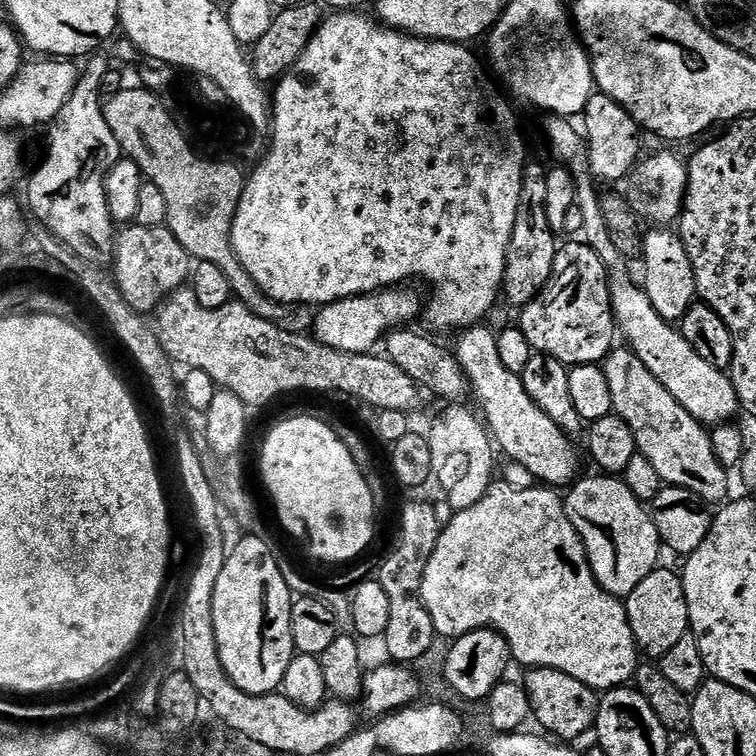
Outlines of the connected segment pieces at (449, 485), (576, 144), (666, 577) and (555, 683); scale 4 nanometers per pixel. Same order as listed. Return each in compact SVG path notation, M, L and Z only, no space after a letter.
M448 406L444 413L432 424L432 432L427 433L430 446L430 462L432 463L432 480L440 483L443 499L447 500L452 508L459 510L474 506L488 493L488 489L494 483L492 477L492 452L494 444L490 439L490 433L481 417L475 411L471 412L464 406Z
M545 115L544 140L552 151L557 165L563 166L576 179L576 205L583 213L583 239L602 258L608 271L608 289L612 299L612 316L621 337L625 336L627 347L631 348L637 358L674 394L677 402L689 412L695 420L705 426L727 424L733 419L735 412L741 411L740 400L732 385L727 371L710 366L703 358L694 354L694 346L686 342L686 338L669 321L662 319L658 310L650 302L639 283L632 281L632 272L628 269L629 261L614 248L607 234L606 221L599 206L601 193L596 190L594 177L588 170L588 150L586 140L579 131L572 129L573 121L563 116Z
M657 566L653 572L626 597L630 630L636 639L636 647L645 657L659 658L666 654L683 636L689 635L688 607L684 582L679 571L671 572L665 566Z
M533 668L522 680L526 694L530 698L532 715L545 727L547 735L560 742L576 742L579 736L593 731L596 715L600 709L600 696L597 689L570 678L562 670L553 668Z

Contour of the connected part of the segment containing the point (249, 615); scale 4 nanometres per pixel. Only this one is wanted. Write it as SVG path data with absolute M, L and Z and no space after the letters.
M245 535L230 551L222 566L222 574L218 574L218 582L214 582L212 605L214 606L214 634L216 649L220 655L226 674L246 694L266 696L275 693L283 685L286 678L286 666L290 666L296 647L290 634L290 614L294 593L287 584L285 570L280 569L278 561L272 557L268 544L260 540L259 535Z

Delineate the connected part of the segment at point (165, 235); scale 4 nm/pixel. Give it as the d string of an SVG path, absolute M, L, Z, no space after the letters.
M138 223L124 226L114 236L114 281L123 298L139 314L152 314L179 288L189 283L193 257L167 226L147 228Z

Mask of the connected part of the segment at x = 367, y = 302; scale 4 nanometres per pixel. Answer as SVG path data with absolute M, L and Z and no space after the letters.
M397 286L378 292L369 292L366 296L351 296L323 305L315 313L311 326L314 338L319 344L330 346L330 350L340 350L346 354L367 356L381 347L382 341L393 329L408 326L412 319L422 312L422 296L412 286Z

